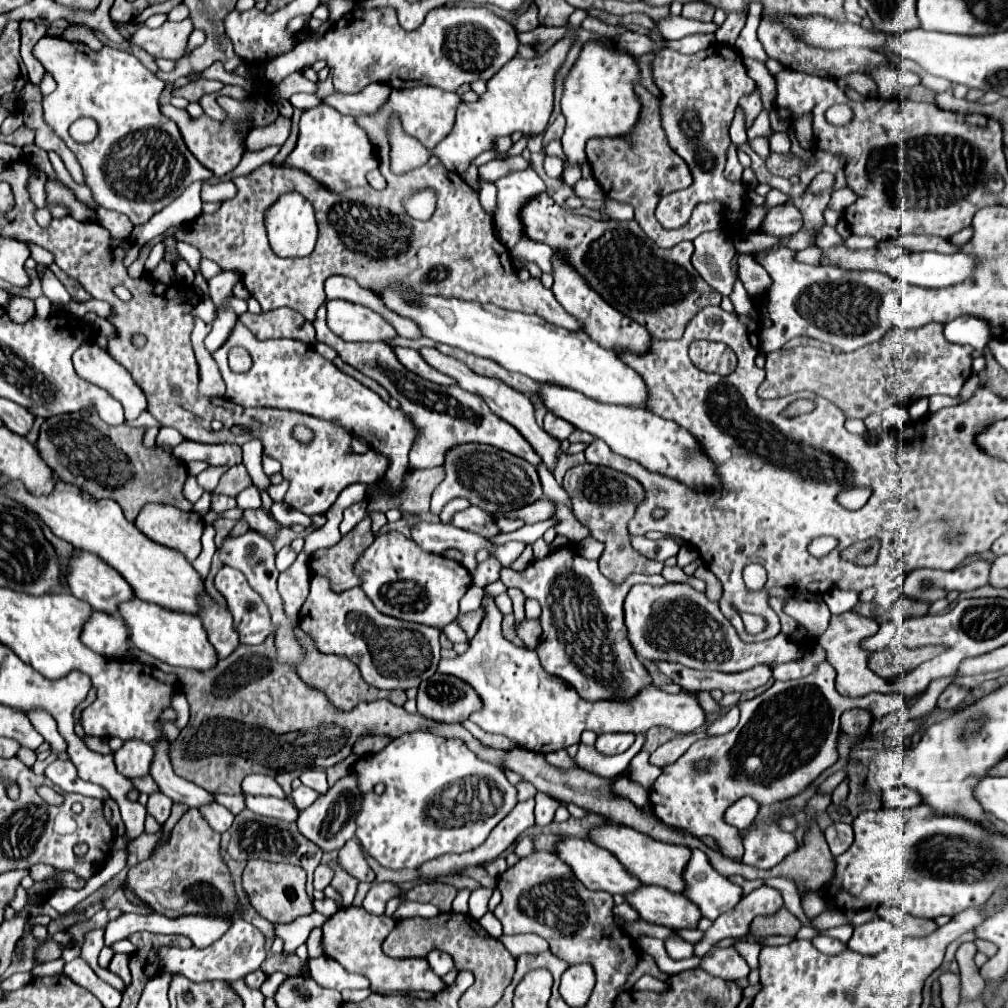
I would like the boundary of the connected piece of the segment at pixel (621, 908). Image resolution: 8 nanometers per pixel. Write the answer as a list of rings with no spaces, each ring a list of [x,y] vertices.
[[[623,901],[621,905],[615,905],[613,913],[621,915],[625,921],[639,921],[639,915],[637,915],[637,911],[633,907],[629,907],[629,901]]]

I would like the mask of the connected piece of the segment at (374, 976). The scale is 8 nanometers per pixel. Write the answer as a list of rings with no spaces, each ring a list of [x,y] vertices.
[[[343,907],[335,915],[331,915],[321,931],[323,931],[323,953],[337,963],[341,963],[349,973],[365,975],[371,981],[373,993],[395,993],[395,991],[429,991],[437,993],[445,985],[431,971],[427,959],[389,959],[383,953],[383,941],[393,931],[395,919],[387,915],[371,915],[363,907]]]

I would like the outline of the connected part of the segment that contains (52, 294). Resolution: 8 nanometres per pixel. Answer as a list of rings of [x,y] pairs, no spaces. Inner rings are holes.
[[[45,267],[43,271],[39,271],[39,279],[41,279],[43,295],[51,303],[69,303],[71,301],[71,295],[65,291],[65,287],[59,283],[59,279],[53,275],[53,271],[49,267]]]

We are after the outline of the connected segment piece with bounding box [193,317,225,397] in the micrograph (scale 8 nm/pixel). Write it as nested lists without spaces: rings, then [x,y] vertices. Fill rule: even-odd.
[[[199,317],[195,319],[193,329],[193,351],[199,363],[199,395],[203,397],[223,397],[225,395],[225,383],[219,373],[219,367],[211,355],[211,351],[205,349],[203,337],[211,331],[211,325],[203,323]]]

